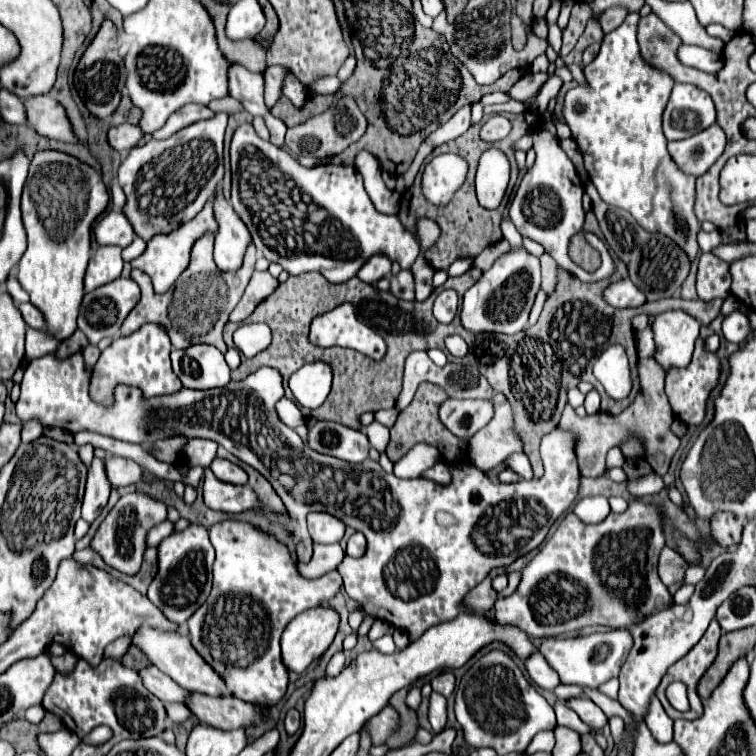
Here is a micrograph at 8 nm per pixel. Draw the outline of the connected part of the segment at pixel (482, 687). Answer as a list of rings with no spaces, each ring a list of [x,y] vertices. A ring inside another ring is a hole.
[[[490,651],[488,655],[484,655],[480,661],[476,661],[466,671],[466,675],[462,677],[462,681],[458,685],[458,691],[456,691],[456,707],[454,709],[456,709],[456,719],[464,729],[466,745],[472,747],[472,749],[490,747],[498,755],[506,755],[506,753],[512,753],[512,751],[524,753],[528,743],[532,741],[532,737],[538,731],[556,727],[556,715],[554,715],[552,705],[528,683],[522,669],[502,651]]]

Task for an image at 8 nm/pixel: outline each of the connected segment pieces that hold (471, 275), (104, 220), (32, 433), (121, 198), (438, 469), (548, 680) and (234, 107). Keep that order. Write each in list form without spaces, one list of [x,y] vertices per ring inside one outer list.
[[[470,269],[466,275],[460,275],[460,277],[450,277],[442,287],[438,287],[438,289],[434,289],[436,293],[440,293],[442,289],[454,289],[460,297],[464,295],[464,291],[474,283],[474,281],[478,281],[478,275],[480,275],[480,271],[478,269]]]
[[[106,211],[94,225],[94,239],[98,245],[128,247],[134,239],[132,225],[128,225],[128,219],[122,213]]]
[[[30,421],[30,423],[24,423],[24,431],[22,431],[22,443],[32,443],[42,435],[44,427],[36,421]]]
[[[112,184],[109,188],[111,195],[111,202],[117,209],[122,209],[126,202],[126,196],[122,188],[118,184]]]
[[[436,463],[434,467],[430,467],[430,469],[426,469],[420,477],[424,477],[424,479],[430,479],[430,481],[436,481],[436,483],[442,483],[442,485],[446,485],[448,481],[450,481],[450,471],[448,471],[448,467],[444,465],[444,463]]]
[[[536,647],[536,651],[524,661],[524,667],[526,667],[530,679],[532,679],[538,687],[542,687],[542,689],[554,689],[554,687],[560,683],[560,679],[556,677],[556,671],[544,661],[542,655],[538,655],[538,647]]]
[[[224,97],[224,99],[214,99],[208,105],[212,111],[224,111],[224,113],[234,113],[234,111],[242,111],[242,105],[238,101],[234,101],[232,97]]]

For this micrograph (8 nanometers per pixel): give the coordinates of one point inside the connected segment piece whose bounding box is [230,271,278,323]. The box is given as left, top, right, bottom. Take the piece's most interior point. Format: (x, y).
(262, 284)

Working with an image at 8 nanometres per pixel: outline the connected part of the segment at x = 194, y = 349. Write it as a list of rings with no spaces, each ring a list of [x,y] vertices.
[[[190,345],[188,349],[172,349],[172,367],[188,389],[212,389],[230,383],[230,367],[224,355],[212,345]]]

